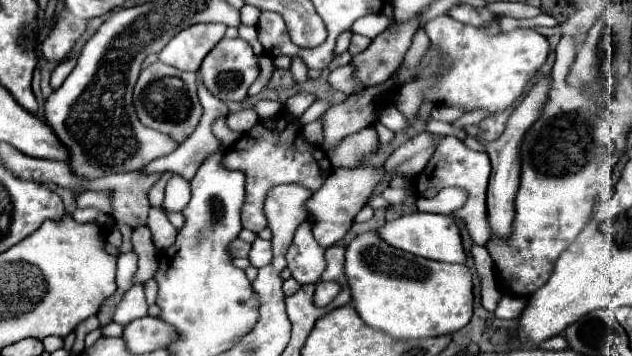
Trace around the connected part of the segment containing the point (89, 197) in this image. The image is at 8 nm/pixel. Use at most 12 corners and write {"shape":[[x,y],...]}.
{"shape":[[85,191],[77,207],[93,207],[111,215],[109,191]]}

